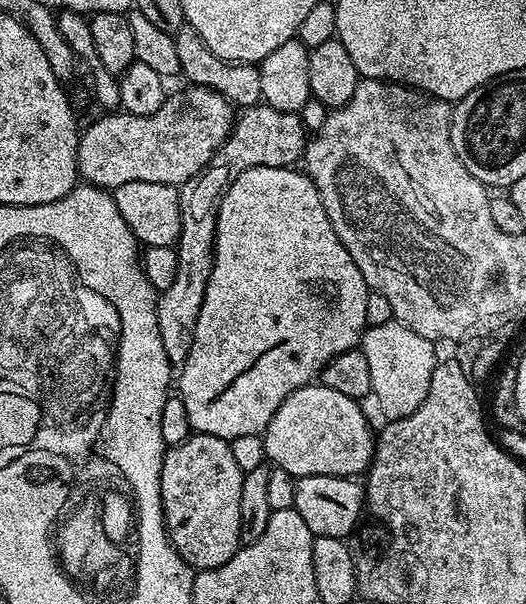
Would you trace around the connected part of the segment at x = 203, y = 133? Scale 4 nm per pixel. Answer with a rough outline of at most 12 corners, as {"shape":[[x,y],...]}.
{"shape":[[209,88],[150,116],[105,114],[77,142],[80,179],[180,186],[235,109]]}

